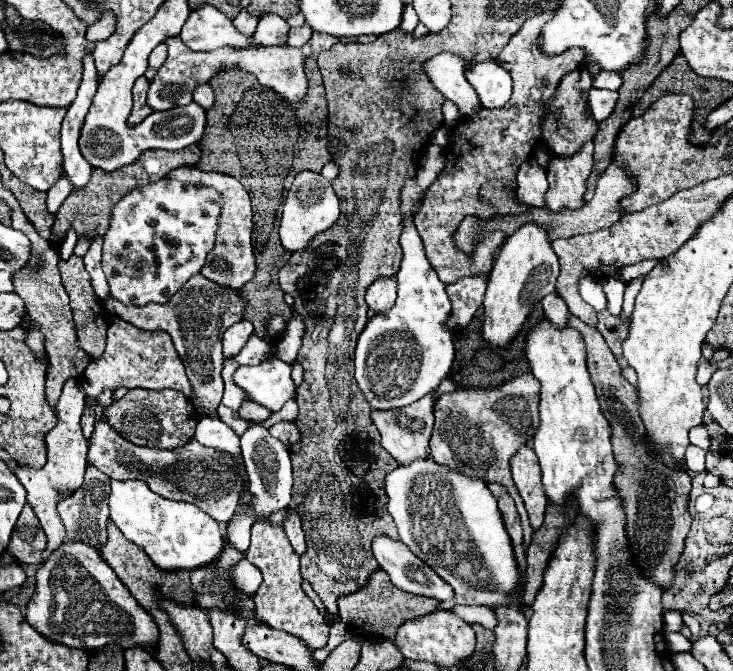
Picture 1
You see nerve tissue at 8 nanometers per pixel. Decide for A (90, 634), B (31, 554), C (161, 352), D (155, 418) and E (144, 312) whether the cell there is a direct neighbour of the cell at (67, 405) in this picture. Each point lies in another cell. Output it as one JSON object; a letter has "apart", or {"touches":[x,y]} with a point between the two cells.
{"A":{"touches":[55,549]},"B":{"touches":[40,524]},"C":{"touches":[84,392]},"D":"apart","E":"apart"}

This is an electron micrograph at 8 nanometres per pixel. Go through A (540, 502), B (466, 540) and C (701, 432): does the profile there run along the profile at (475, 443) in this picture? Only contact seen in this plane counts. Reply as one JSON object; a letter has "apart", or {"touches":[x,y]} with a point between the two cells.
{"A":{"touches":[517,489]},"B":{"touches":[457,471]},"C":"apart"}

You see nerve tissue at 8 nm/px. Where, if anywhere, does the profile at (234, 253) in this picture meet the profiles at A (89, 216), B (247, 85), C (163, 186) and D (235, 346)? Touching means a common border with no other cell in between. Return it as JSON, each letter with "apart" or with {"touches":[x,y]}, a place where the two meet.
{"A":{"touches":[179,167]},"B":{"touches":[251,210]},"C":{"touches":[218,214]},"D":"apart"}

